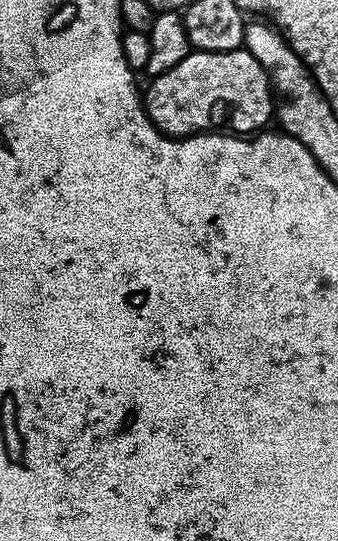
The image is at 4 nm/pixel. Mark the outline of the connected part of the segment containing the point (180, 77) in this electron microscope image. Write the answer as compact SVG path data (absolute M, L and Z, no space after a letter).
M193 49L174 69L155 76L151 82L142 95L144 106L156 128L166 135L183 137L217 129L256 133L274 119L272 80L247 49L228 52Z

